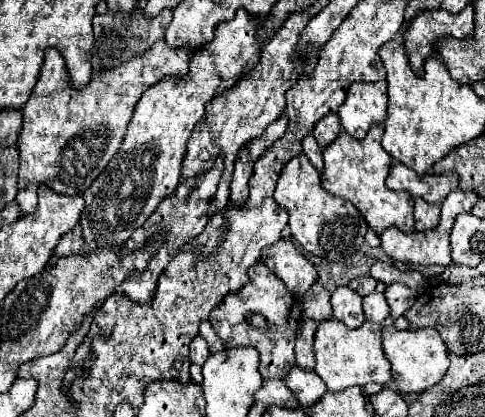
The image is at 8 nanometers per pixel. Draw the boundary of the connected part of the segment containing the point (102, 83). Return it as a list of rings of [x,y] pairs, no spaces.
[[[163,39],[157,41],[149,51],[143,51],[141,55],[125,61],[121,67],[115,67],[113,71],[103,71],[97,75],[91,75],[91,83],[83,89],[75,89],[71,85],[63,55],[57,49],[45,51],[45,63],[39,73],[39,81],[33,87],[33,93],[29,101],[23,105],[23,129],[19,133],[19,193],[17,203],[21,207],[21,213],[33,213],[35,201],[37,201],[37,187],[39,183],[47,183],[53,191],[59,191],[63,195],[77,195],[83,193],[97,175],[107,167],[107,163],[113,159],[113,155],[119,151],[121,141],[127,133],[127,125],[133,117],[133,109],[137,101],[141,99],[143,91],[149,89],[153,83],[161,81],[165,75],[185,75],[189,69],[189,47],[169,47]]]

